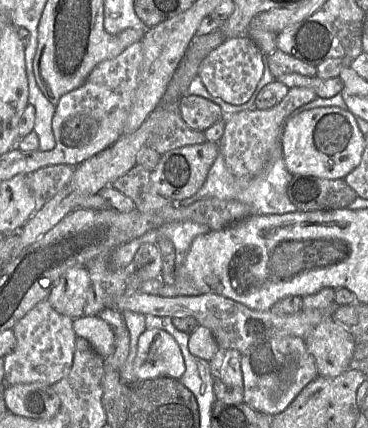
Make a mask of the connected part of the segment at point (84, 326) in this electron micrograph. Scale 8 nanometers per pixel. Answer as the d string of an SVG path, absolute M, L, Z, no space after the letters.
M83 315L73 319L73 330L76 336L86 339L103 358L108 356L115 334L109 324L98 315Z

